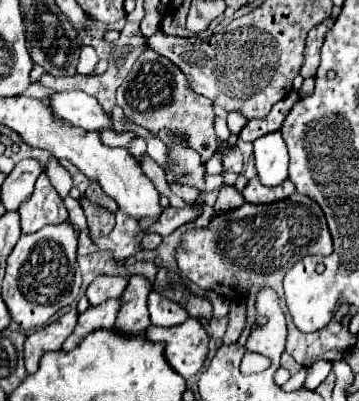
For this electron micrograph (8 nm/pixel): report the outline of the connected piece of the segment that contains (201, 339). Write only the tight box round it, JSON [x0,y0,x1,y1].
[145,318,207,380]

